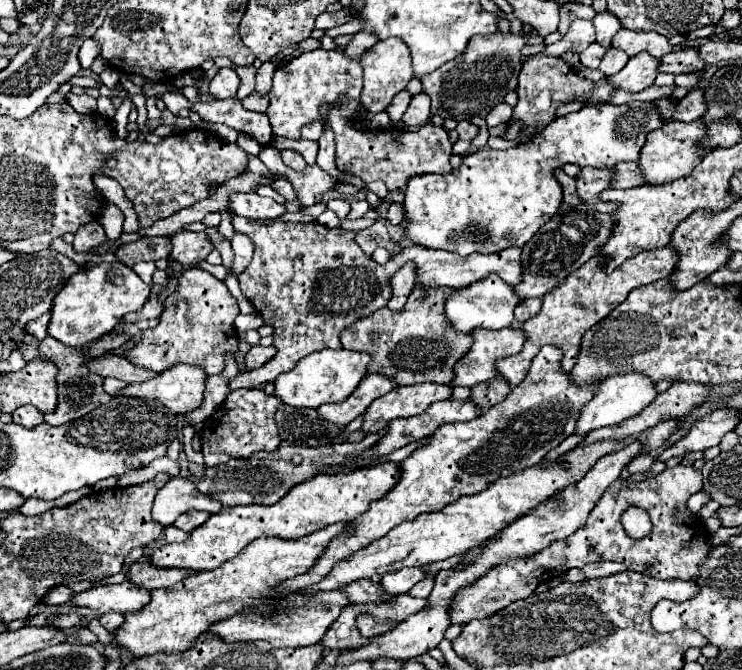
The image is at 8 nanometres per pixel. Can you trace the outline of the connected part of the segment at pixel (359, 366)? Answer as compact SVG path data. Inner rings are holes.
M321 350L315 354L305 356L297 362L297 366L285 374L279 374L275 380L275 396L279 396L285 404L297 408L319 408L329 402L343 402L347 400L359 382L367 374L369 356L361 352L341 350Z

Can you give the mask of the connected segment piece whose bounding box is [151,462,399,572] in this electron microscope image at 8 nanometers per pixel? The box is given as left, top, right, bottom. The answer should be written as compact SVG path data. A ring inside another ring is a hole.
M385 462L371 468L353 470L349 474L319 474L309 482L303 482L281 498L273 506L233 506L223 508L219 514L213 514L203 526L189 534L187 542L165 544L157 548L151 556L151 562L159 568L195 568L215 570L223 562L235 558L251 540L259 536L279 536L279 538L301 538L315 530L321 530L335 522L349 522L363 514L373 500L383 498L391 486L399 480L399 464Z

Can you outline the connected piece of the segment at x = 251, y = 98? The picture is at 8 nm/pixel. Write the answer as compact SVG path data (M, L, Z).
M253 92L253 94L249 94L249 96L243 100L243 106L245 106L245 108L249 108L249 110L267 112L267 106L269 106L269 98L267 98L265 94Z

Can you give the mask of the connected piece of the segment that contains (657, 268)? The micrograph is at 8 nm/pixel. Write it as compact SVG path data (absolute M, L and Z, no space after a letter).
M667 244L667 246L651 250L647 254L637 254L635 258L627 260L623 266L615 268L609 276L607 272L603 272L603 266L607 266L607 258L593 256L587 264L583 264L579 270L575 270L563 284L559 284L557 288L547 292L543 298L541 312L535 318L529 318L527 322L523 322L521 328L527 332L527 342L517 356L503 358L497 362L497 370L499 370L501 378L505 378L511 386L521 384L531 368L533 358L545 344L555 344L563 350L563 354L565 354L563 370L571 372L575 366L575 358L579 354L583 334L589 328L593 328L599 320L603 320L607 314L611 314L611 310L615 310L615 306L625 302L627 294L631 290L653 284L661 278L667 278L675 270L677 262L679 262L679 254L675 252L675 248L671 248Z

